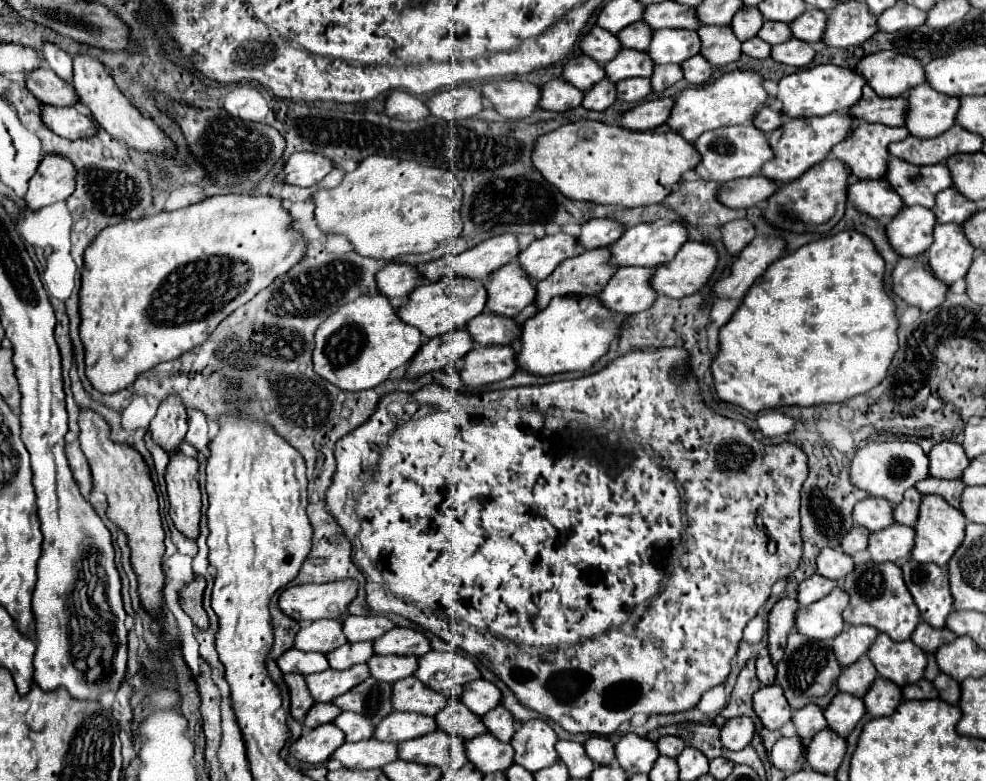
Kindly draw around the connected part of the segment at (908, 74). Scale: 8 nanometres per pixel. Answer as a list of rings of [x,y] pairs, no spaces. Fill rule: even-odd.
[[[879,51],[859,61],[857,71],[881,97],[901,97],[905,91],[925,83],[923,65],[909,55]]]

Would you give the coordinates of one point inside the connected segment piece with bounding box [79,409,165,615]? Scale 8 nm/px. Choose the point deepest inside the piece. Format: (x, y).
(119, 471)

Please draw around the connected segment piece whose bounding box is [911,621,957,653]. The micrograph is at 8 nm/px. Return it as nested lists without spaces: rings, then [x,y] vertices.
[[[921,621],[917,625],[917,629],[911,633],[911,641],[921,647],[925,653],[935,653],[939,649],[939,645],[945,645],[945,643],[951,643],[955,641],[955,633],[951,633],[949,629],[935,629],[931,625],[927,625],[925,621]]]

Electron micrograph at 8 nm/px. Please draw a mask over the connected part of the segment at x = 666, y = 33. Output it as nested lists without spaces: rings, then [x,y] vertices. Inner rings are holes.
[[[659,29],[653,31],[649,49],[653,63],[677,63],[681,65],[689,57],[699,53],[699,35],[693,29]]]

